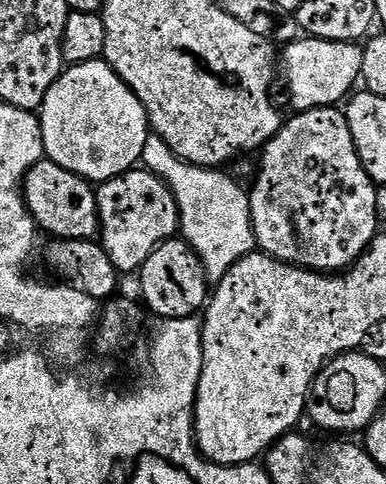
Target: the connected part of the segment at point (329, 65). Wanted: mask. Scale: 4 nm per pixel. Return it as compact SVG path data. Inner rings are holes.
M302 36L297 41L290 41L283 50L283 74L285 82L289 85L289 102L294 111L318 110L324 106L336 107L344 103L354 93L355 87L361 82L361 69L363 68L364 49L355 42L332 42L326 38L310 38Z

